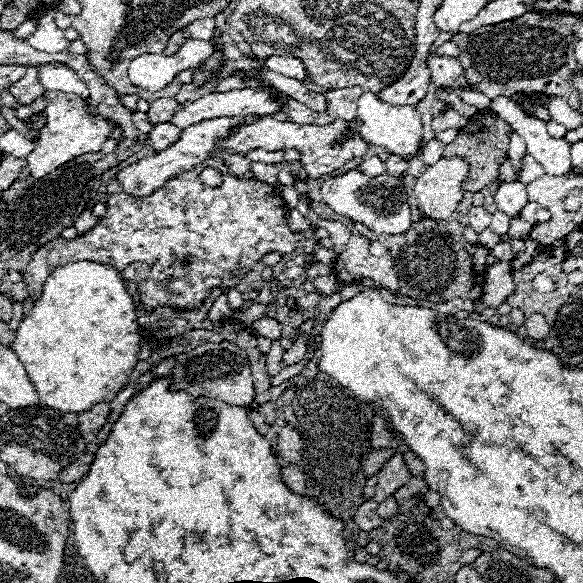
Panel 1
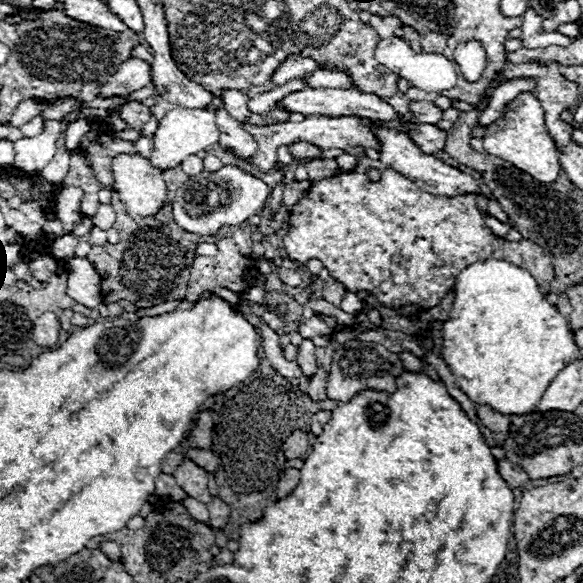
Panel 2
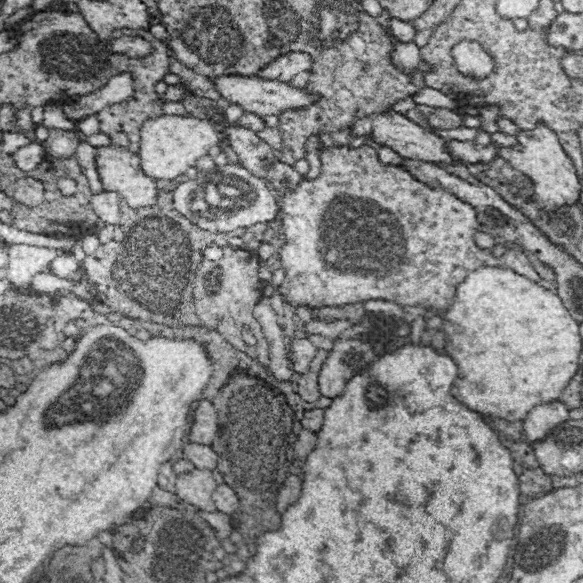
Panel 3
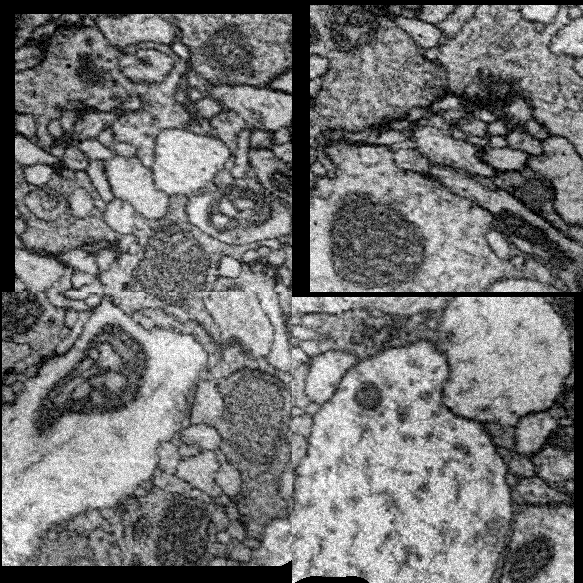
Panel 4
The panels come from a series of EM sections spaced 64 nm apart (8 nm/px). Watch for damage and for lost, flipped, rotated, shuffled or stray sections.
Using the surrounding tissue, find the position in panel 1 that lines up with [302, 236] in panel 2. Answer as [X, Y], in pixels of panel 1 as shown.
[280, 236]

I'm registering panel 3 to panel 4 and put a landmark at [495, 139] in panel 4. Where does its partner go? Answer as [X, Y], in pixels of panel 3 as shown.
[477, 134]

